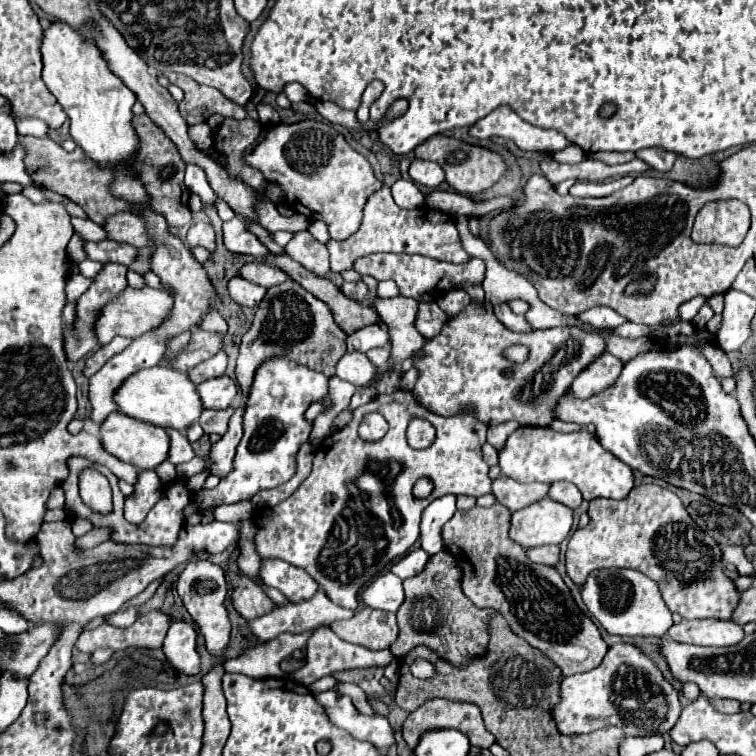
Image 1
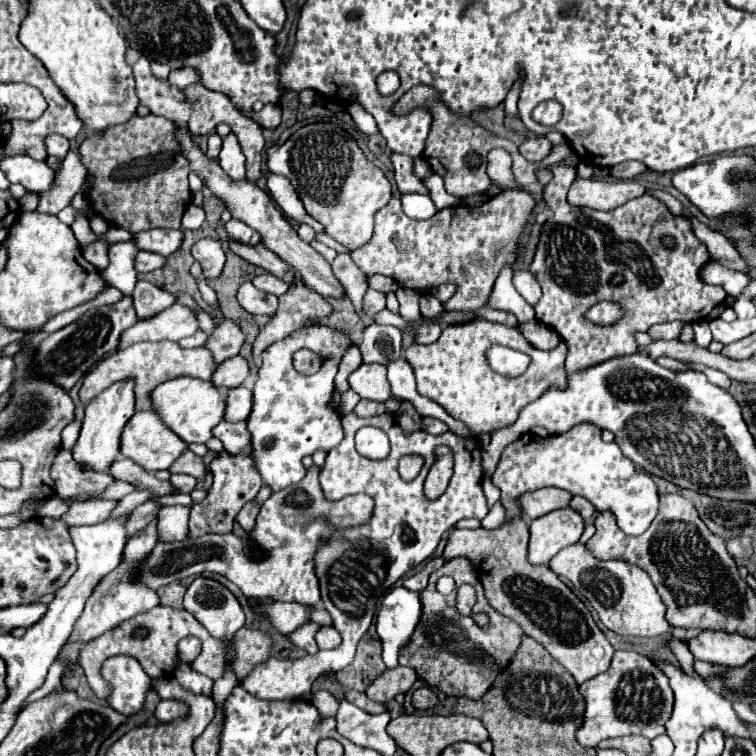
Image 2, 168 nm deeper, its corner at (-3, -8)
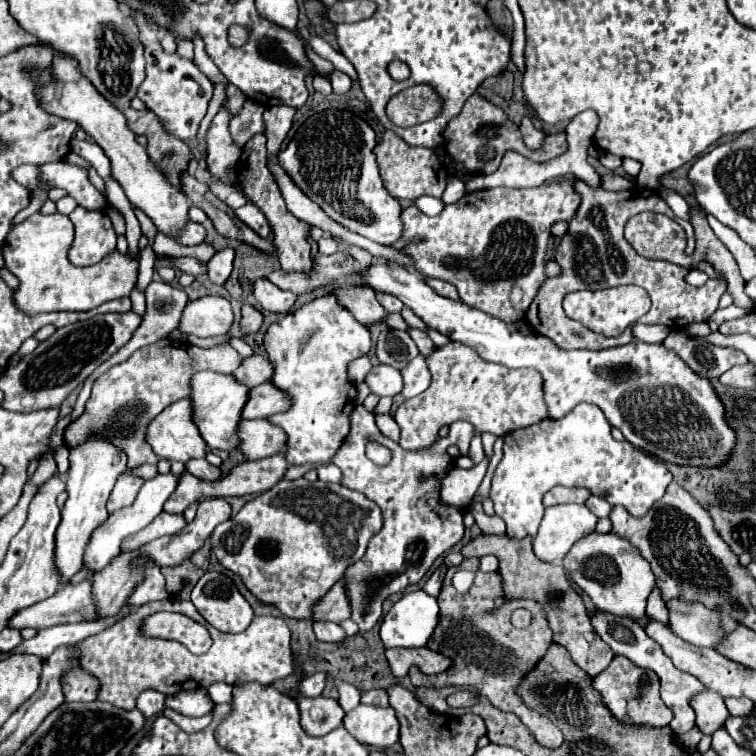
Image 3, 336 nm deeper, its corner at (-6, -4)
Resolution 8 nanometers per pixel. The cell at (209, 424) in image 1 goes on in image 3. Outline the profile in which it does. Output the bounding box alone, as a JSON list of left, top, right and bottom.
[237,420,287,460]

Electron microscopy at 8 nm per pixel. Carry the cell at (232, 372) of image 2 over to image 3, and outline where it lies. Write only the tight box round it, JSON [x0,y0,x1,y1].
[233,354,273,388]

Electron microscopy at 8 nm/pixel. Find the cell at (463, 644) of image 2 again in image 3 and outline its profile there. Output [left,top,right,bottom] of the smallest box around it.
[409,558,563,748]

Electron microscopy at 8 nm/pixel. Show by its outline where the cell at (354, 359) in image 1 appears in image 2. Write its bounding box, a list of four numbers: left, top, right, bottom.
[348,364,392,402]

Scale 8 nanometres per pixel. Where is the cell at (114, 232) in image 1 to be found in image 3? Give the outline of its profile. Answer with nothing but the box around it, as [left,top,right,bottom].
[175,222,205,246]

